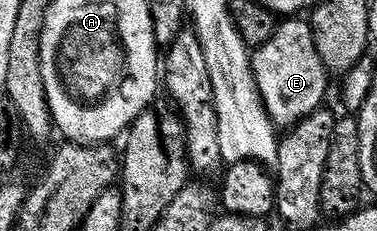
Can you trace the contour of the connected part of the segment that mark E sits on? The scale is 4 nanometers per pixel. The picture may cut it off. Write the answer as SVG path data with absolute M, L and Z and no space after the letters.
M283 17L278 20L273 37L265 45L251 51L251 72L263 99L263 107L276 128L286 129L324 102L329 72L313 45L311 24L303 17Z

